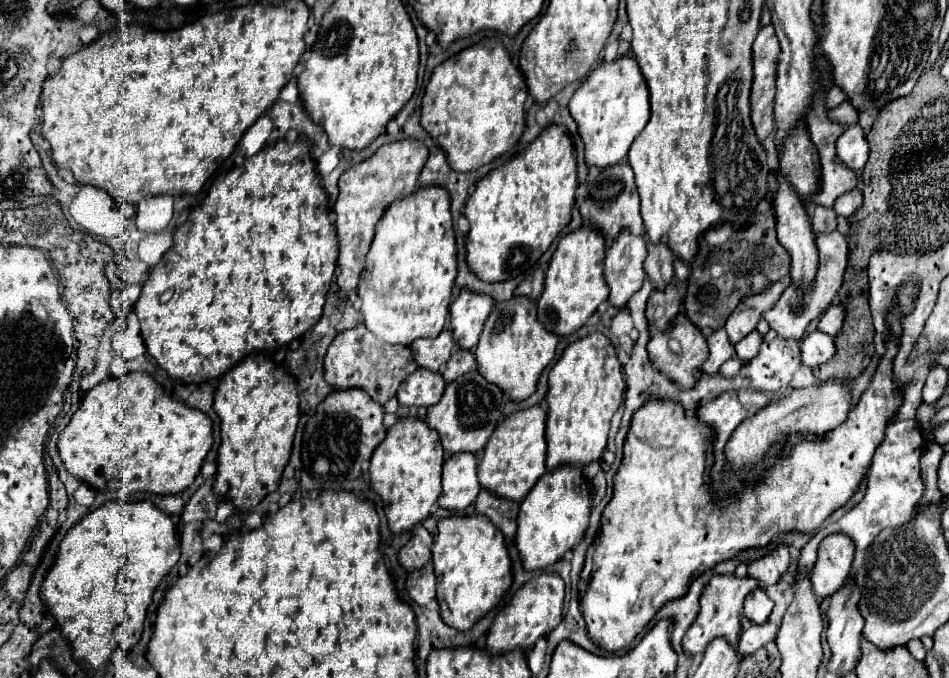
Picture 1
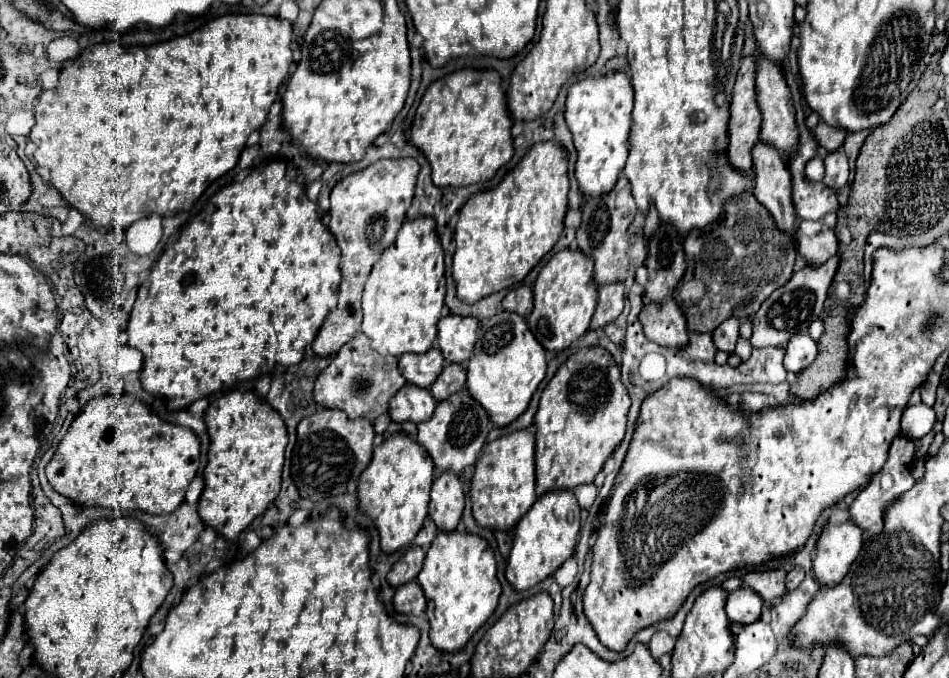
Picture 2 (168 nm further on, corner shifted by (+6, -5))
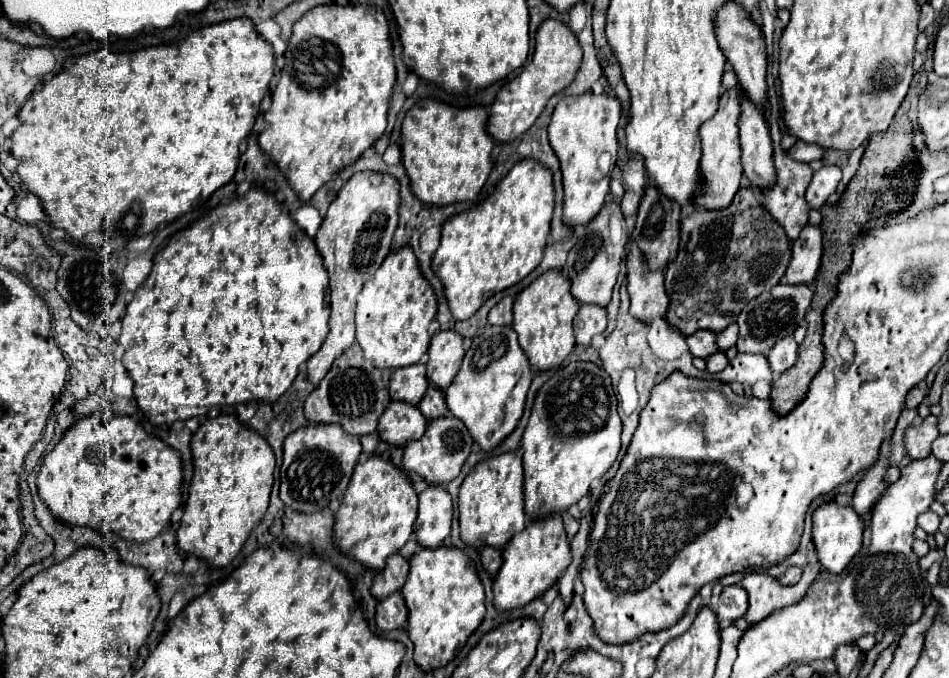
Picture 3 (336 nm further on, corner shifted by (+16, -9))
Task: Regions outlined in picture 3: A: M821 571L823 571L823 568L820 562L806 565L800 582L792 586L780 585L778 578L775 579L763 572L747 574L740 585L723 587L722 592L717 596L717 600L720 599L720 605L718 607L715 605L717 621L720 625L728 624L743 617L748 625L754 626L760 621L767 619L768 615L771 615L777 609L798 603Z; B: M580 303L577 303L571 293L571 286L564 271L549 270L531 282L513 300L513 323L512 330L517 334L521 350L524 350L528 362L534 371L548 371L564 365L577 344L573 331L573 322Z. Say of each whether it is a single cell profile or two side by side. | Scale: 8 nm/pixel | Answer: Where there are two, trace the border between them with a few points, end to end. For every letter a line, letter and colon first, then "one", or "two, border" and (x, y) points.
A: two, border (740, 584), (748, 596), (748, 606), (743, 617)
B: one

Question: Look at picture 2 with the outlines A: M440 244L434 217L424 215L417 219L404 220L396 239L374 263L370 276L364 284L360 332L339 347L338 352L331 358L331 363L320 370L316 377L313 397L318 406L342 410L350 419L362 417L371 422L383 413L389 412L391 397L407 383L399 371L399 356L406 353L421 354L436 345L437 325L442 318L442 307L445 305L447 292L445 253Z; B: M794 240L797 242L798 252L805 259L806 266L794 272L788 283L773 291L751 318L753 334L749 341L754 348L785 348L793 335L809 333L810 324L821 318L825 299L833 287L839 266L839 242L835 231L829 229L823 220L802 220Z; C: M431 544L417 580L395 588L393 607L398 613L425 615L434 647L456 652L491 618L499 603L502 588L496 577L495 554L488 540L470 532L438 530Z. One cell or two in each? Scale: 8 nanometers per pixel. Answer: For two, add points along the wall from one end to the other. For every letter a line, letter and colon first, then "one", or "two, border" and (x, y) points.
A: two, border (360, 332), (368, 339), (369, 344), (381, 354), (394, 354), (398, 357)
B: two, border (836, 255), (833, 254), (819, 264), (806, 264)
C: two, border (417, 580), (425, 597), (426, 607), (424, 614)

